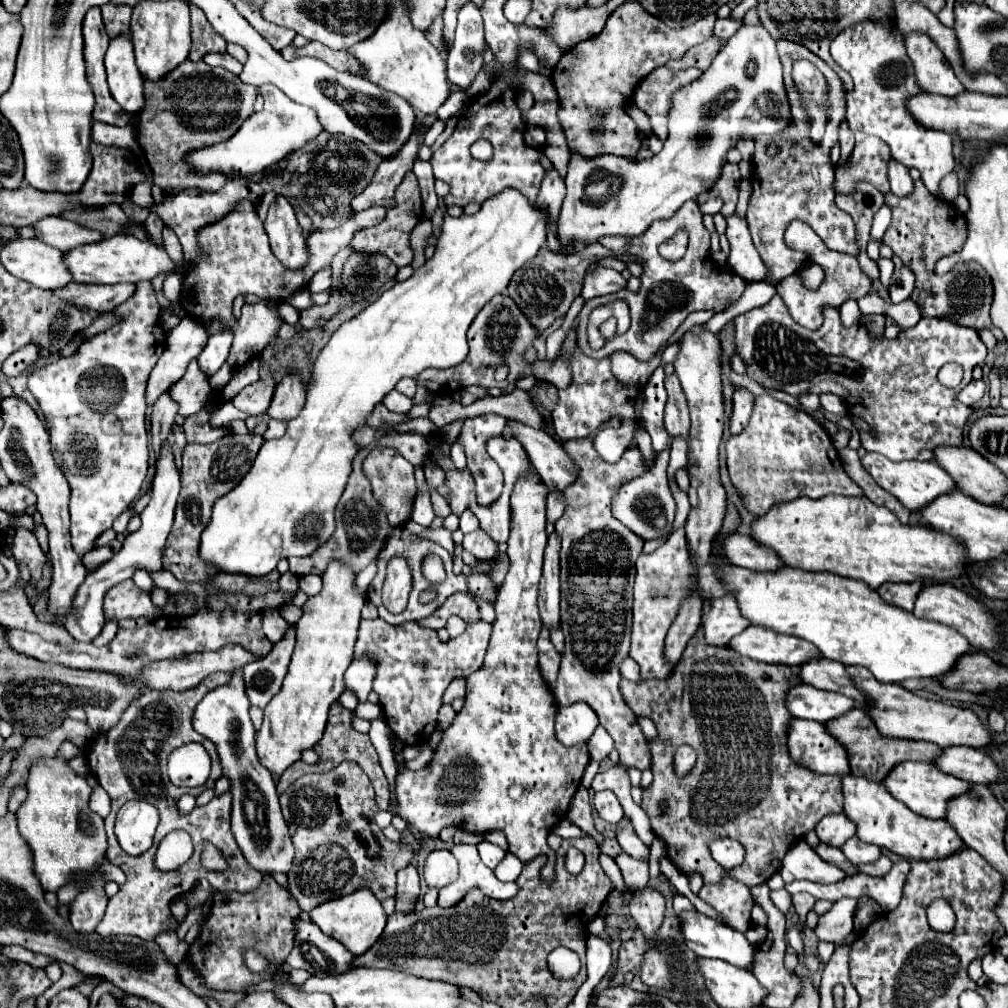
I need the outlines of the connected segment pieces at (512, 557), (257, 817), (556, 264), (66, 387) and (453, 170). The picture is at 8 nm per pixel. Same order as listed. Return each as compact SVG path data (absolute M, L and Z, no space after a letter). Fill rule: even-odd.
M531 470L531 472L525 472L515 488L513 488L513 494L511 494L511 536L507 540L509 548L507 548L507 556L509 556L509 572L499 588L499 596L497 596L497 602L495 602L495 612L497 612L497 620L493 624L493 634L491 634L491 640L489 640L489 648L487 648L487 654L485 654L485 666L479 668L477 672L473 672L469 678L467 678L467 694L465 694L465 706L463 710L457 714L453 726L449 730L443 732L443 738L433 754L433 760L427 768L423 770L405 770L397 776L397 808L389 808L393 814L399 814L409 826L415 826L419 828L423 834L435 838L439 836L439 832L445 828L445 826L457 826L457 828L463 828L467 832L479 832L479 834L485 834L485 832L491 832L491 830L501 830L507 834L509 838L509 852L515 854L521 862L529 862L533 860L535 856L539 854L545 854L547 860L555 860L555 852L551 848L547 848L547 834L551 832L551 828L561 822L565 818L565 812L569 810L569 802L573 798L573 794L577 792L579 784L581 784L581 776L583 776L583 770L585 766L589 764L589 746L587 742L583 744L577 744L577 746L563 746L561 742L557 742L555 738L555 714L557 714L557 702L555 702L555 696L551 692L551 688L547 686L547 682L543 680L541 672L539 672L539 662L537 662L537 636L539 636L539 628L541 628L541 618L539 618L539 610L537 610L537 590L539 590L539 578L541 578L541 562L543 562L543 550L545 550L545 542L547 542L547 534L545 534L545 502L547 502L547 494L549 490L545 488L541 476L537 474L537 470Z
M235 670L231 680L215 690L207 692L195 706L193 728L217 748L223 776L229 780L231 792L231 830L247 858L247 862L259 872L289 872L293 864L293 844L289 842L289 828L281 816L279 794L275 790L273 776L261 766L255 754L255 728L249 718L249 700L245 696L243 670Z
M591 244L587 250L583 248L583 250L577 250L577 252L573 256L557 256L543 246L543 248L539 248L535 258L525 262L525 266L521 266L513 274L513 278L507 286L507 294L515 300L515 304L525 314L525 318L531 322L531 326L535 328L535 332L539 336L553 324L555 318L563 316L569 310L573 298L579 296L583 274L585 274L587 266L607 257L613 257L623 262L637 262L635 256L611 252L601 244ZM577 252L587 252L587 254L577 254Z
M141 282L137 286L137 294L133 294L133 300L125 302L125 306L117 306L117 316L123 320L109 328L103 334L93 336L91 340L85 340L79 350L71 358L61 358L53 364L47 364L43 368L37 368L29 374L29 390L39 400L45 422L49 426L51 442L59 442L63 448L65 462L71 462L73 466L61 464L61 454L55 452L57 464L61 470L65 470L65 476L71 486L71 500L69 500L69 512L71 512L71 542L73 550L83 556L89 550L93 550L95 540L113 526L115 518L129 510L137 494L141 492L143 480L147 478L149 468L149 456L147 456L147 428L145 428L145 388L149 374L157 360L161 358L165 350L165 330L159 320L159 304L153 292L151 282ZM81 430L81 452L75 452L75 446L79 442Z
M515 98L511 100L493 100L489 104L473 102L467 108L467 114L457 124L451 138L433 154L431 166L435 172L435 178L447 182L451 186L449 194L443 198L447 206L467 206L471 202L485 202L493 196L497 196L505 188L515 188L523 196L527 196L529 202L535 202L537 192L541 188L541 180L545 176L545 168L541 166L541 150L529 150L525 144L525 120L521 118L521 112L515 104ZM485 138L493 144L493 158L489 162L479 162L471 156L469 148L475 140Z

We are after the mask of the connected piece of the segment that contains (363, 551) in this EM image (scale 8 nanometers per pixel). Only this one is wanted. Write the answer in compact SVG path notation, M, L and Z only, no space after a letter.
M365 448L359 450L359 454L353 462L353 472L349 476L347 488L345 488L345 492L343 492L343 496L337 504L337 512L335 512L337 530L333 534L333 540L329 540L327 546L321 546L321 550L317 550L317 554L311 554L311 556L305 556L305 558L289 558L291 572L295 576L307 576L307 574L321 576L327 570L327 562L331 562L331 560L339 560L339 562L347 564L357 574L363 568L367 568L375 560L375 556L383 550L391 526L389 526L387 514L375 502L373 488L371 488L369 480L363 474L363 460L365 460L367 452L369 450L365 450Z

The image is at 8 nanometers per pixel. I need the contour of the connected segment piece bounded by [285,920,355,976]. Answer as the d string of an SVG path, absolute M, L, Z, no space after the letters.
M297 920L297 938L285 966L309 970L313 976L337 976L349 970L349 958L355 958L337 940L325 936L313 922Z

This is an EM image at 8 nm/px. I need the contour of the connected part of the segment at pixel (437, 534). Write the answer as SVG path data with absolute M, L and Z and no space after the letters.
M444 527L433 530L431 528L426 528L419 536L441 544L441 546L445 548L452 556L454 555L454 542L452 539L452 533Z

